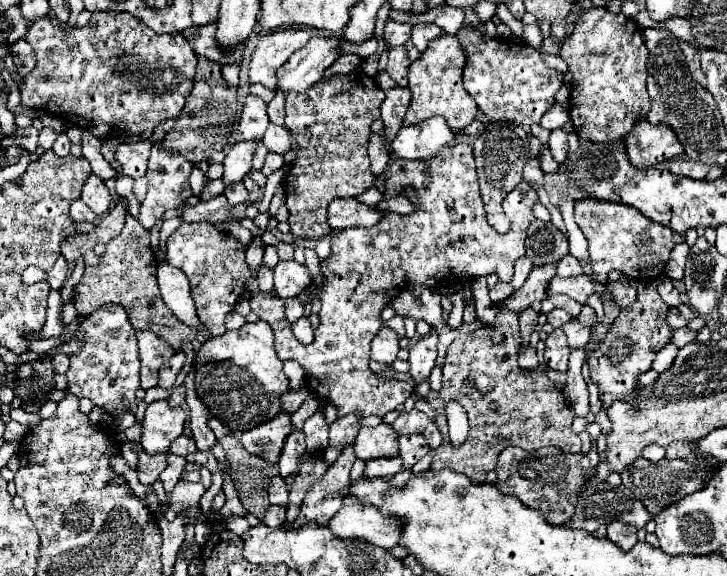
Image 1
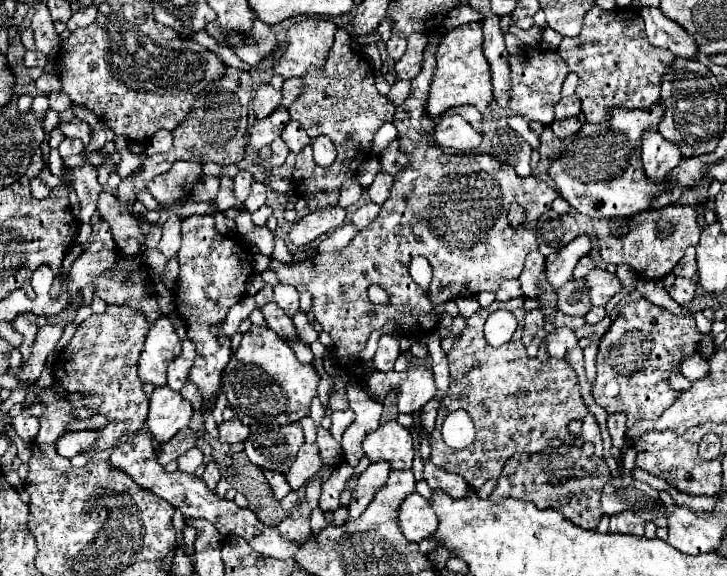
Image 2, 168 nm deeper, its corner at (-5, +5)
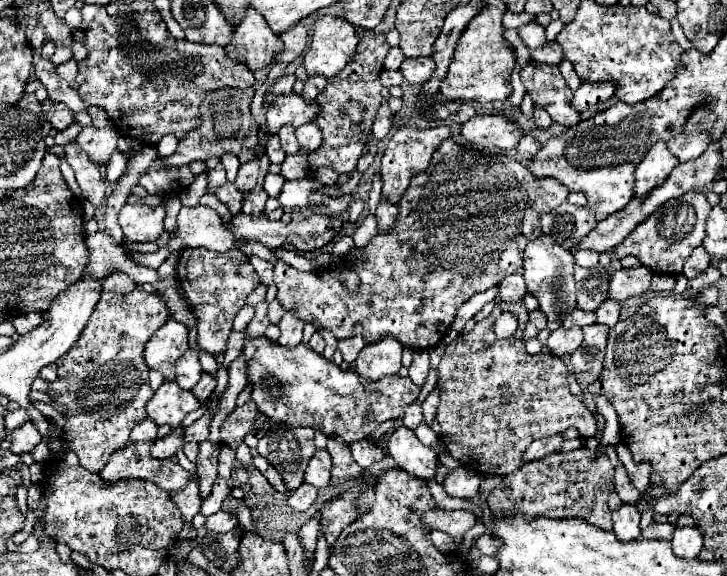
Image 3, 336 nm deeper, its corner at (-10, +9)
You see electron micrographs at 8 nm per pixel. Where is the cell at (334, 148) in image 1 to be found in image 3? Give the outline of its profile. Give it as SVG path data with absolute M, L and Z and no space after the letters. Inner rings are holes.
M384 34L360 40L358 46L356 46L356 54L346 64L346 68L342 72L338 72L336 76L328 78L326 88L316 98L316 104L318 104L320 112L314 118L314 124L322 130L324 140L322 140L322 146L318 150L308 154L310 170L332 168L336 174L348 174L356 168L356 162L362 156L362 148L370 140L370 128L372 128L372 122L376 118L376 112L382 104L380 72L382 72L382 64L384 64L384 58L386 58L388 50L390 50L390 46L388 46ZM346 104L364 104L362 122L354 124L348 118L348 114L344 112Z

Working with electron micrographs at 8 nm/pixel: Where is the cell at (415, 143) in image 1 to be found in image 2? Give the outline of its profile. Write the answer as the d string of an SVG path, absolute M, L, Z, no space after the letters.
M445 116L445 118L437 120L435 132L433 132L431 138L441 148L471 152L471 150L479 148L483 134L473 130L471 124L465 122L461 116Z

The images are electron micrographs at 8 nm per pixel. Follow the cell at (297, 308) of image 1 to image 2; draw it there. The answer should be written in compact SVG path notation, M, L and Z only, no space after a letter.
M297 312L293 316L293 322L295 322L295 328L299 332L299 338L305 342L305 344L313 344L315 340L318 340L317 332L313 330L313 326L307 322L307 316L303 312Z

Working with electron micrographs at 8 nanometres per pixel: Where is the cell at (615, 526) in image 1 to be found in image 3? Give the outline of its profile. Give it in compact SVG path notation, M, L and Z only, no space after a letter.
M622 504L616 512L612 512L614 534L620 540L636 540L640 538L640 512L632 504Z

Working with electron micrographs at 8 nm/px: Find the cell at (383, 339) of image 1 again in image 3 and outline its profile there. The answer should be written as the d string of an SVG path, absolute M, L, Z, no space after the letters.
M386 336L380 342L368 344L356 358L356 372L368 380L398 374L402 366L402 350L404 346L394 336Z

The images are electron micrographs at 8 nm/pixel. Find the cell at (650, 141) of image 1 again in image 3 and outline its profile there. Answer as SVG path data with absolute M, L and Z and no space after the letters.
M658 140L636 168L636 196L644 198L652 188L660 186L678 164L678 158L666 148L666 142Z

